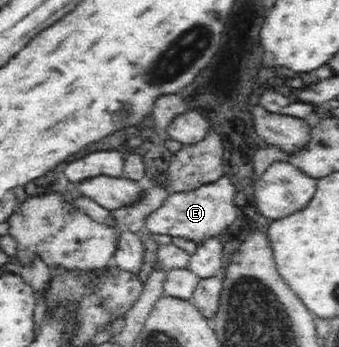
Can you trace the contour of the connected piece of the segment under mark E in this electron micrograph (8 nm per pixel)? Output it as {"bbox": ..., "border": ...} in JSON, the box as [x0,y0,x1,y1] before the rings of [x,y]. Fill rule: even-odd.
{"bbox":[144,177,236,244],"border":[[[220,177],[218,181],[204,185],[202,188],[183,193],[170,194],[163,207],[148,215],[144,226],[152,233],[182,237],[195,244],[204,241],[205,237],[222,236],[224,231],[236,219],[236,205],[234,205],[236,187],[230,177]]]}

